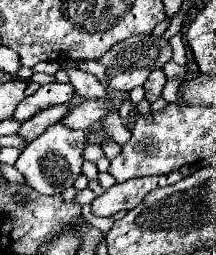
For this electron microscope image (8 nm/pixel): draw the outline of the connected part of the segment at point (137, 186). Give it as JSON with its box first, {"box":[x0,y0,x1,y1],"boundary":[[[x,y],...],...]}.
{"box":[92,166,198,216],"boundary":[[[184,166],[168,176],[148,176],[148,178],[132,178],[124,184],[114,184],[102,196],[96,196],[92,202],[94,216],[114,216],[120,210],[132,210],[142,204],[144,196],[160,186],[176,184],[178,180],[190,176],[198,166]]]}

